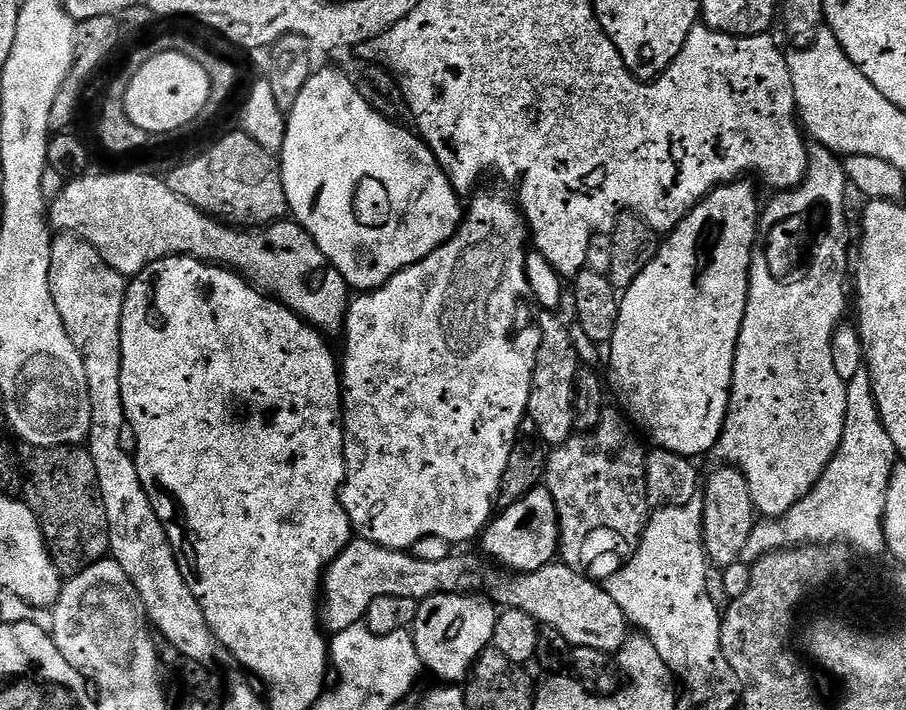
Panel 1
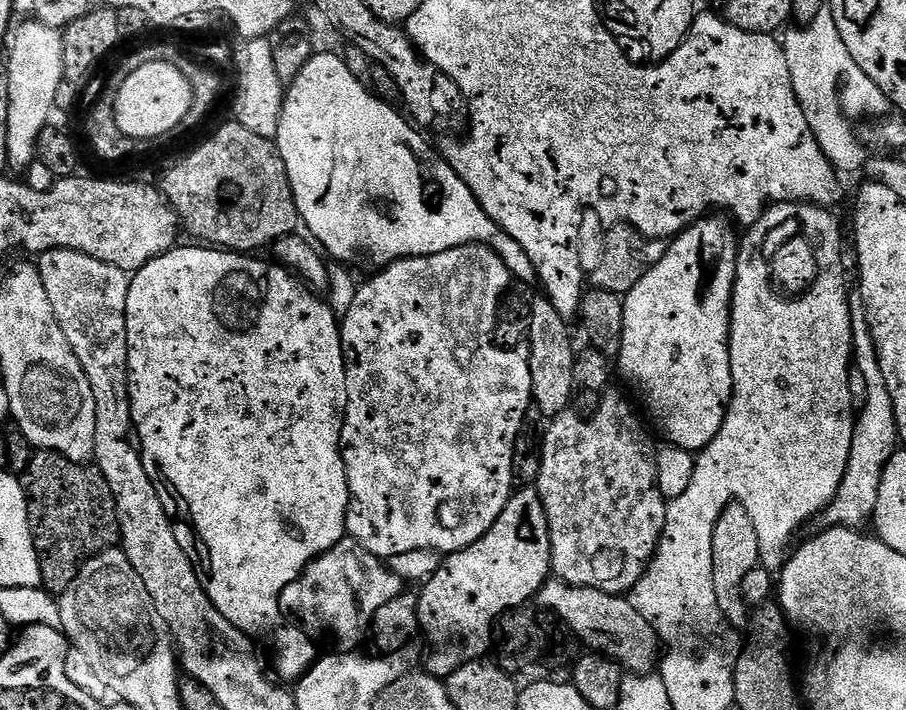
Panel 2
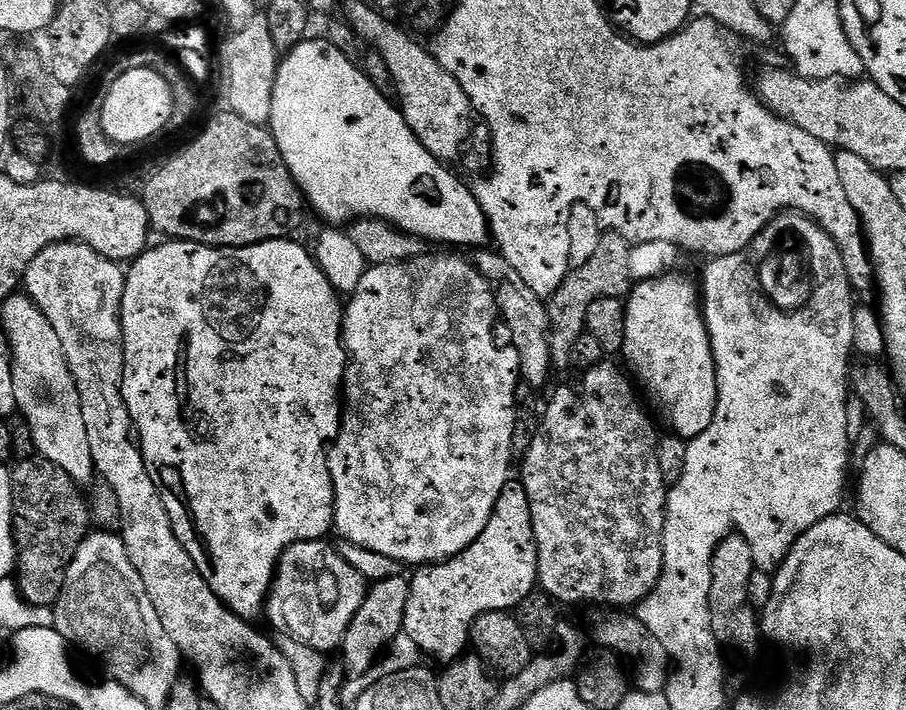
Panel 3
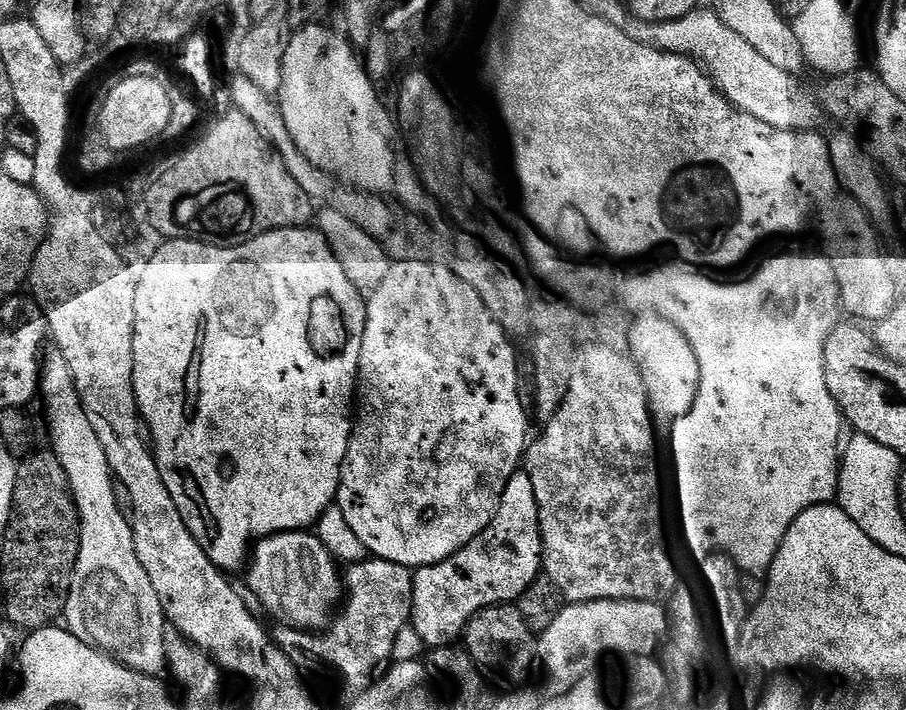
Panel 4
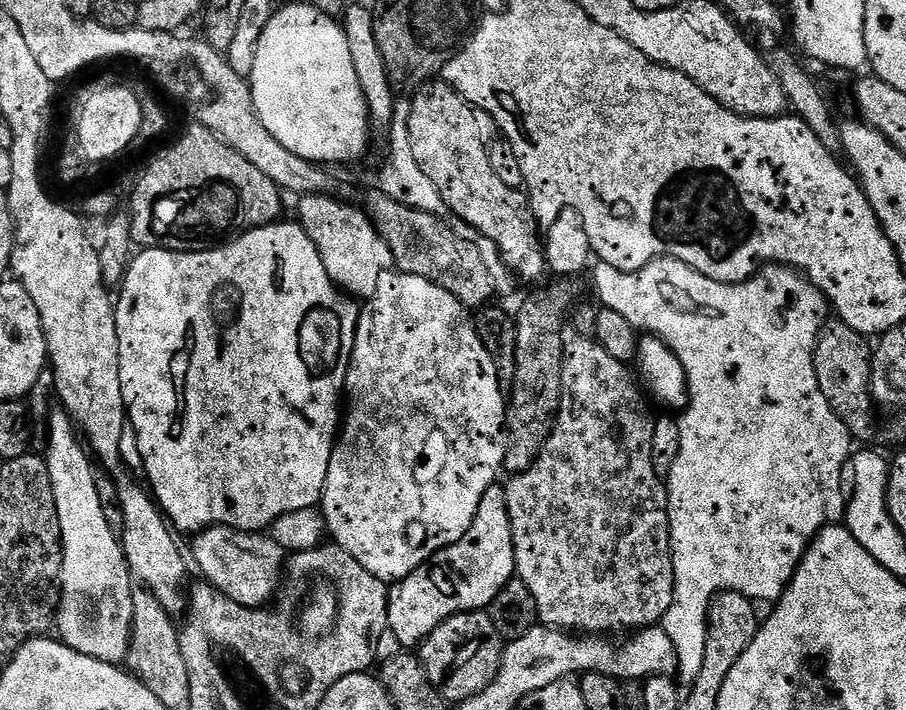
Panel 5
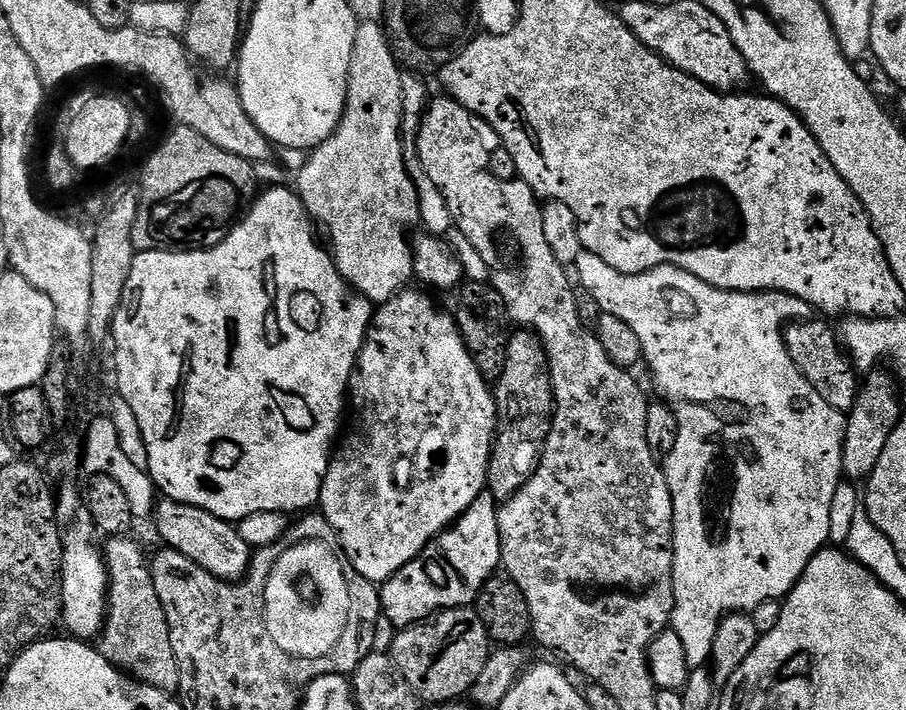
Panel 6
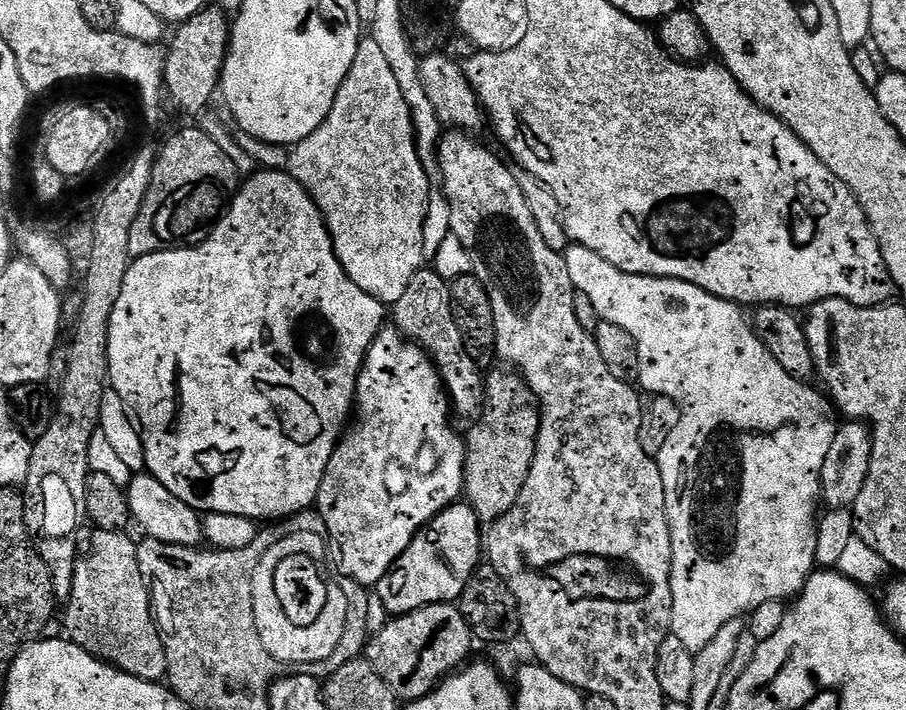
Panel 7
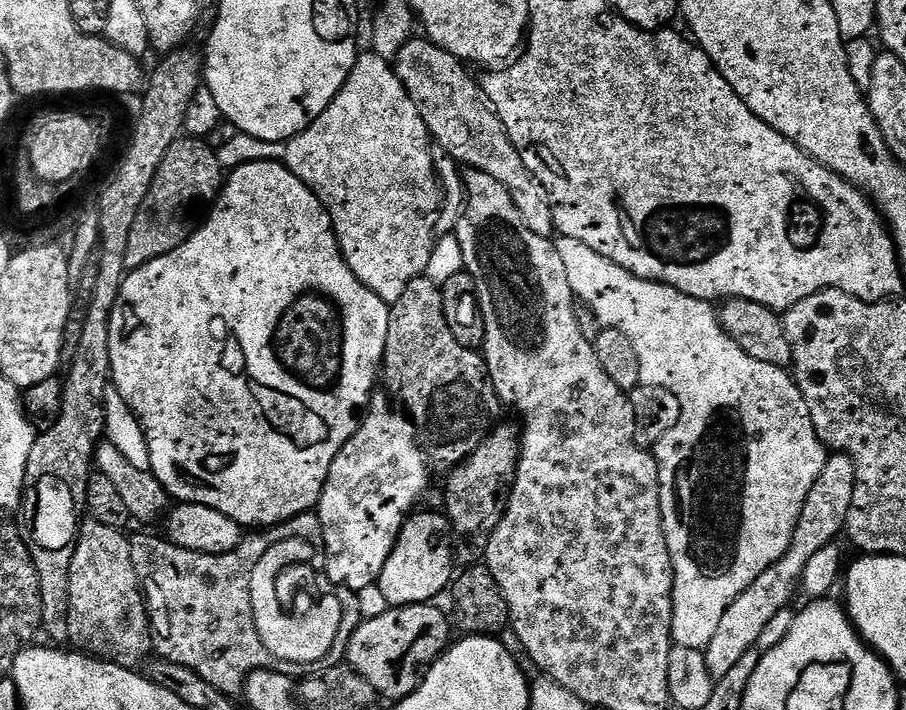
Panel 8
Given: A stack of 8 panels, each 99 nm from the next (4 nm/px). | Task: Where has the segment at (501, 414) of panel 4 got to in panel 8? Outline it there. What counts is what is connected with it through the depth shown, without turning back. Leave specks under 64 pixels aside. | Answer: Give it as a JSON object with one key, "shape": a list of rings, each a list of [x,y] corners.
{"shape":[[[380,395],[371,397],[360,428],[348,439],[346,446],[338,450],[338,458],[334,458],[324,483],[320,503],[314,509],[315,515],[320,515],[320,536],[325,544],[322,556],[328,559],[327,579],[333,585],[349,588],[352,594],[379,581],[382,566],[386,566],[386,558],[390,558],[402,526],[417,507],[415,504],[420,495],[428,488],[430,461],[418,439],[416,427],[403,411],[392,412],[391,402]]]}

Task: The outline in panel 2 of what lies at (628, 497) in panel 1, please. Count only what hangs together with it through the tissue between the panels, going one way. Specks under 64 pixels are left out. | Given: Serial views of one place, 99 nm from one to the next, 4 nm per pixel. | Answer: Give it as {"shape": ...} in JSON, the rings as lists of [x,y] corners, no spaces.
{"shape":[[[605,391],[600,398],[600,404],[595,413],[590,417],[579,416],[571,410],[556,413],[547,421],[548,429],[540,440],[542,450],[542,464],[536,475],[534,487],[538,498],[542,500],[542,510],[546,512],[546,522],[550,532],[550,558],[552,559],[551,575],[562,581],[563,584],[572,584],[578,587],[590,587],[594,590],[604,592],[628,594],[631,589],[639,582],[641,576],[648,567],[649,560],[652,559],[653,552],[660,540],[663,532],[663,524],[666,522],[667,508],[663,494],[658,490],[656,481],[656,454],[657,445],[652,445],[652,440],[648,437],[648,432],[644,429],[642,421],[636,417],[634,409],[628,405],[628,400],[620,392]]]}

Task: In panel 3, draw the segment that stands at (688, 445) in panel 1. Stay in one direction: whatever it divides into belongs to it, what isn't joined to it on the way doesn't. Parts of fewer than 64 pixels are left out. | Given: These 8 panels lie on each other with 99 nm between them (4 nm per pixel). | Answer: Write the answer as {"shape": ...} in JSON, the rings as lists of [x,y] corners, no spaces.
{"shape":[[[665,274],[657,276],[654,280],[639,281],[633,287],[630,295],[626,300],[626,307],[624,313],[626,314],[626,334],[624,335],[624,351],[622,353],[623,359],[628,359],[628,364],[632,367],[631,375],[638,381],[640,379],[639,387],[649,392],[653,396],[652,404],[658,411],[664,415],[664,420],[669,424],[671,431],[679,436],[681,440],[693,440],[698,434],[702,434],[702,430],[706,430],[706,426],[712,424],[714,418],[714,410],[716,409],[716,363],[712,354],[712,347],[710,346],[710,338],[708,337],[708,327],[704,325],[704,313],[701,309],[701,297],[698,295],[697,285],[691,284],[684,276],[676,276],[677,274]]]}

